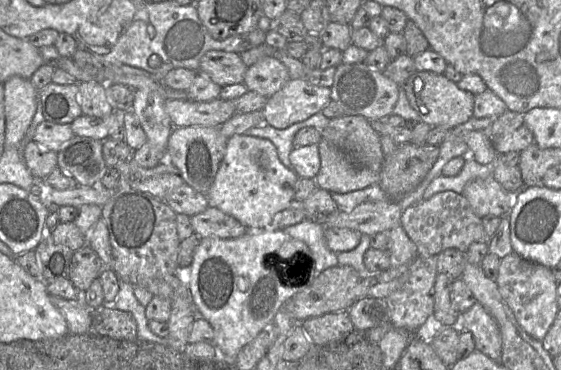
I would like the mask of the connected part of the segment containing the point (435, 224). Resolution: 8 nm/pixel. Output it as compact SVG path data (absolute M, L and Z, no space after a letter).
M453 191L439 192L427 200L421 200L406 208L400 219L400 226L415 244L419 256L435 256L446 249L466 253L474 242L487 244L482 223L482 218L473 212L468 200Z

